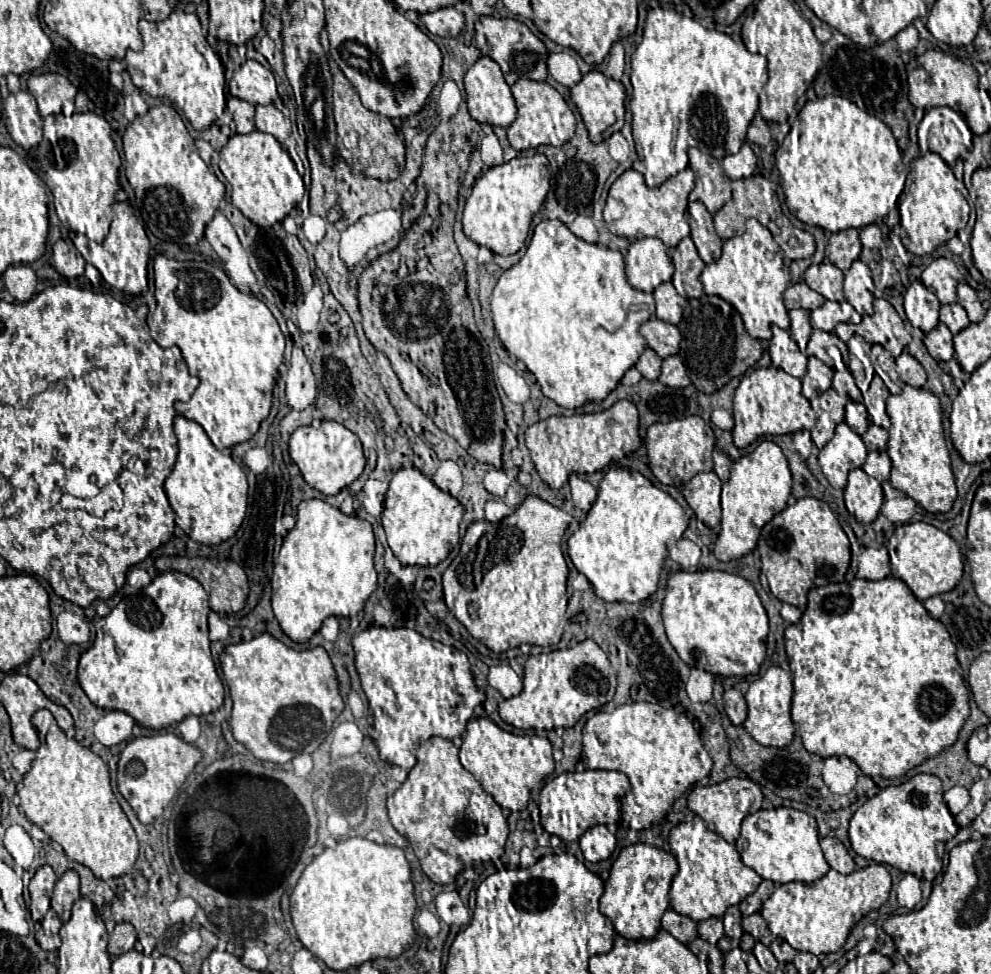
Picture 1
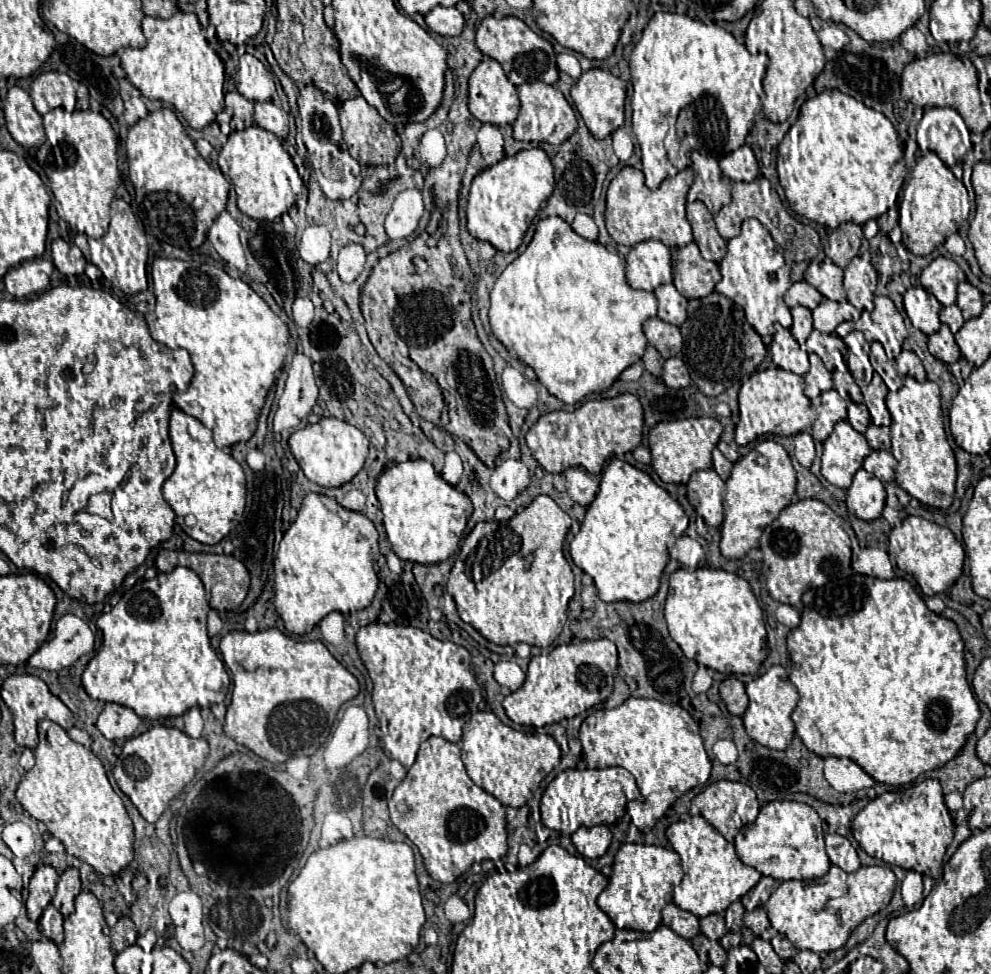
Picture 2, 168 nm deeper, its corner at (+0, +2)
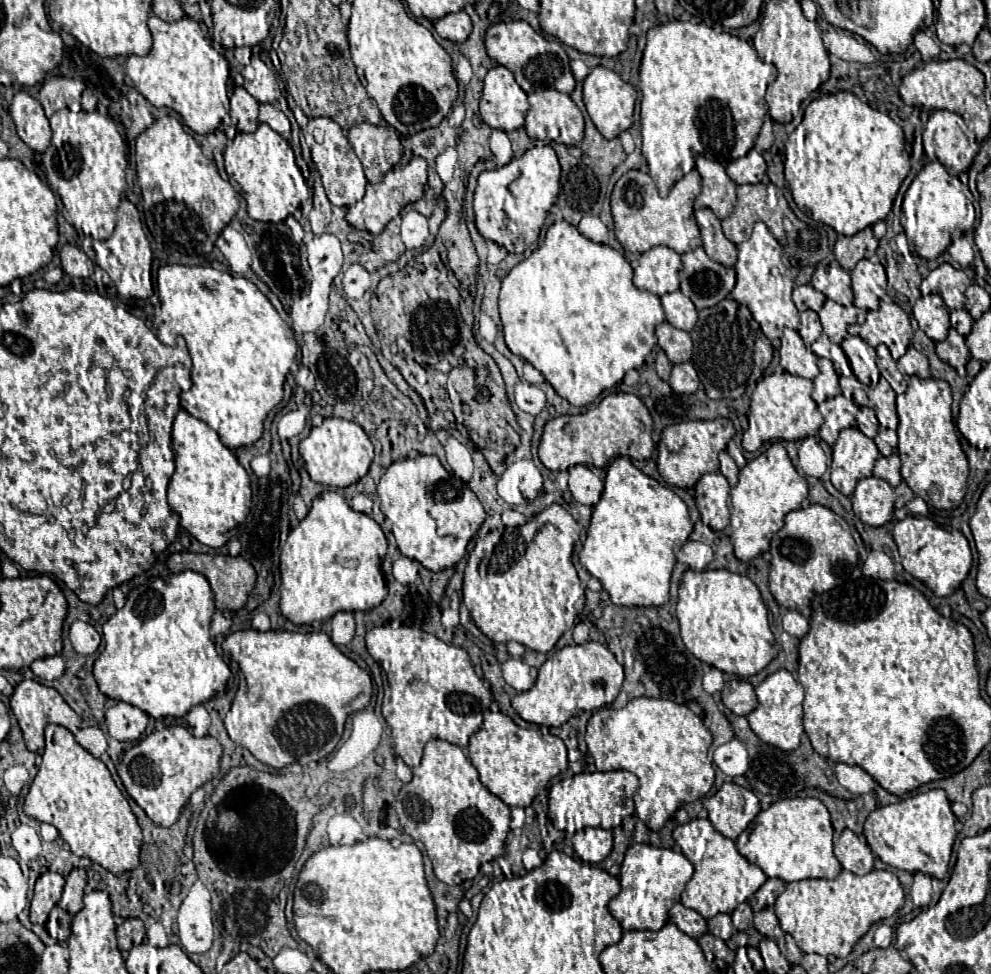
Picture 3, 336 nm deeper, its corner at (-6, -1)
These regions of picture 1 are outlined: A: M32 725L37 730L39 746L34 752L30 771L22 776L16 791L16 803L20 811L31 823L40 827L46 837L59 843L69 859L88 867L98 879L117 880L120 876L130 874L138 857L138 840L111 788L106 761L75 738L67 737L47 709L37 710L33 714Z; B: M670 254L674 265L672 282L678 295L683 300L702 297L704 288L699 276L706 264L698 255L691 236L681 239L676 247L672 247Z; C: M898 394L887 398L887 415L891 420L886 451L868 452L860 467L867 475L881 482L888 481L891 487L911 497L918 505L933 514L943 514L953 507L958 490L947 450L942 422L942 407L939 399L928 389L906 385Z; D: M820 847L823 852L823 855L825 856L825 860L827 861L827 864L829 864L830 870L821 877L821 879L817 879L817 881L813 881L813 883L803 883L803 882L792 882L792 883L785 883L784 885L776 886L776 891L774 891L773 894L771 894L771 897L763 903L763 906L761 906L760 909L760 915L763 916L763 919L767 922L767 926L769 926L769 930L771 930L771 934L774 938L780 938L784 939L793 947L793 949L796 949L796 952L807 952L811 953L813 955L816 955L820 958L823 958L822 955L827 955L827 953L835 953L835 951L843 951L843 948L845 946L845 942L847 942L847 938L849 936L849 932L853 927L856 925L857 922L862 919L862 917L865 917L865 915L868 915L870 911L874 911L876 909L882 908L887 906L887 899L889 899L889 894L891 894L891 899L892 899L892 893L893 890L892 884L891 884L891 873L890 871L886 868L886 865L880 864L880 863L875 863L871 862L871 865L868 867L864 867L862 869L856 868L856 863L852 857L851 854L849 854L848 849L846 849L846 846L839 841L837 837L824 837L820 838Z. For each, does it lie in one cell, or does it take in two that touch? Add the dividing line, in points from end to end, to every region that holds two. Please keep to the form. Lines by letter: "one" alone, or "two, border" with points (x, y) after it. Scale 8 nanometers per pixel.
A: one
B: one
C: two, border (886, 451), (891, 461), (888, 480)
D: two, border (830, 869), (833, 868), (842, 873), (851, 872), (856, 869)

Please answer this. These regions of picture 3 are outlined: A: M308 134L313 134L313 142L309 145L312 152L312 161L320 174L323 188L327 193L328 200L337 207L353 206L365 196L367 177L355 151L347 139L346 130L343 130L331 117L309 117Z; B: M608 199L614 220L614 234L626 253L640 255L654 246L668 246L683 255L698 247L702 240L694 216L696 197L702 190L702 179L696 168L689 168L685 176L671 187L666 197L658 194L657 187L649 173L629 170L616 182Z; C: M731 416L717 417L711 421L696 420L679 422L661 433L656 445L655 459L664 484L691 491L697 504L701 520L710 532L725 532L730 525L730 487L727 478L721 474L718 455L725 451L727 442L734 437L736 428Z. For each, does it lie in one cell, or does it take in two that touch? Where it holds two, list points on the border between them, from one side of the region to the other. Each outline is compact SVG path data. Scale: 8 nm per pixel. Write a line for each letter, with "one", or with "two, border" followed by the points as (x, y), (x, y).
A: one
B: one
C: two, border (719, 471), (705, 473), (694, 484), (692, 490)

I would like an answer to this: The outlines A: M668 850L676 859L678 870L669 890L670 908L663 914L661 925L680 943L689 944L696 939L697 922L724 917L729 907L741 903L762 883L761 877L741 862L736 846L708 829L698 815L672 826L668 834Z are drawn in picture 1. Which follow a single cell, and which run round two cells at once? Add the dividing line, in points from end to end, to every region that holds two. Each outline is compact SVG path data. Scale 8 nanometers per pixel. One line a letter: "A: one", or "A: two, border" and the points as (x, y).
A: two, border (669, 908), (692, 918), (696, 922)

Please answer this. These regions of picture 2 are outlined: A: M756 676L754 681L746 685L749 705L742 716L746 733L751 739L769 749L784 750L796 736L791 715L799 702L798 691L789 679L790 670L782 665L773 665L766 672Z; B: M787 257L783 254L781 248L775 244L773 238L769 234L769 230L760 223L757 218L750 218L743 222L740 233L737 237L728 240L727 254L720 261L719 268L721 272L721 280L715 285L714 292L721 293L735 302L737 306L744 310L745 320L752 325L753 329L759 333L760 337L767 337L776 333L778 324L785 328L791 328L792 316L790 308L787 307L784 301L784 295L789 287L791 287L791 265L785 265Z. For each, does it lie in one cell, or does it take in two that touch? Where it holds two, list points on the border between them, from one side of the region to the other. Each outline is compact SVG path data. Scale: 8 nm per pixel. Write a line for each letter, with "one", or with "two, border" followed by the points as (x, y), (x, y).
A: one
B: one

